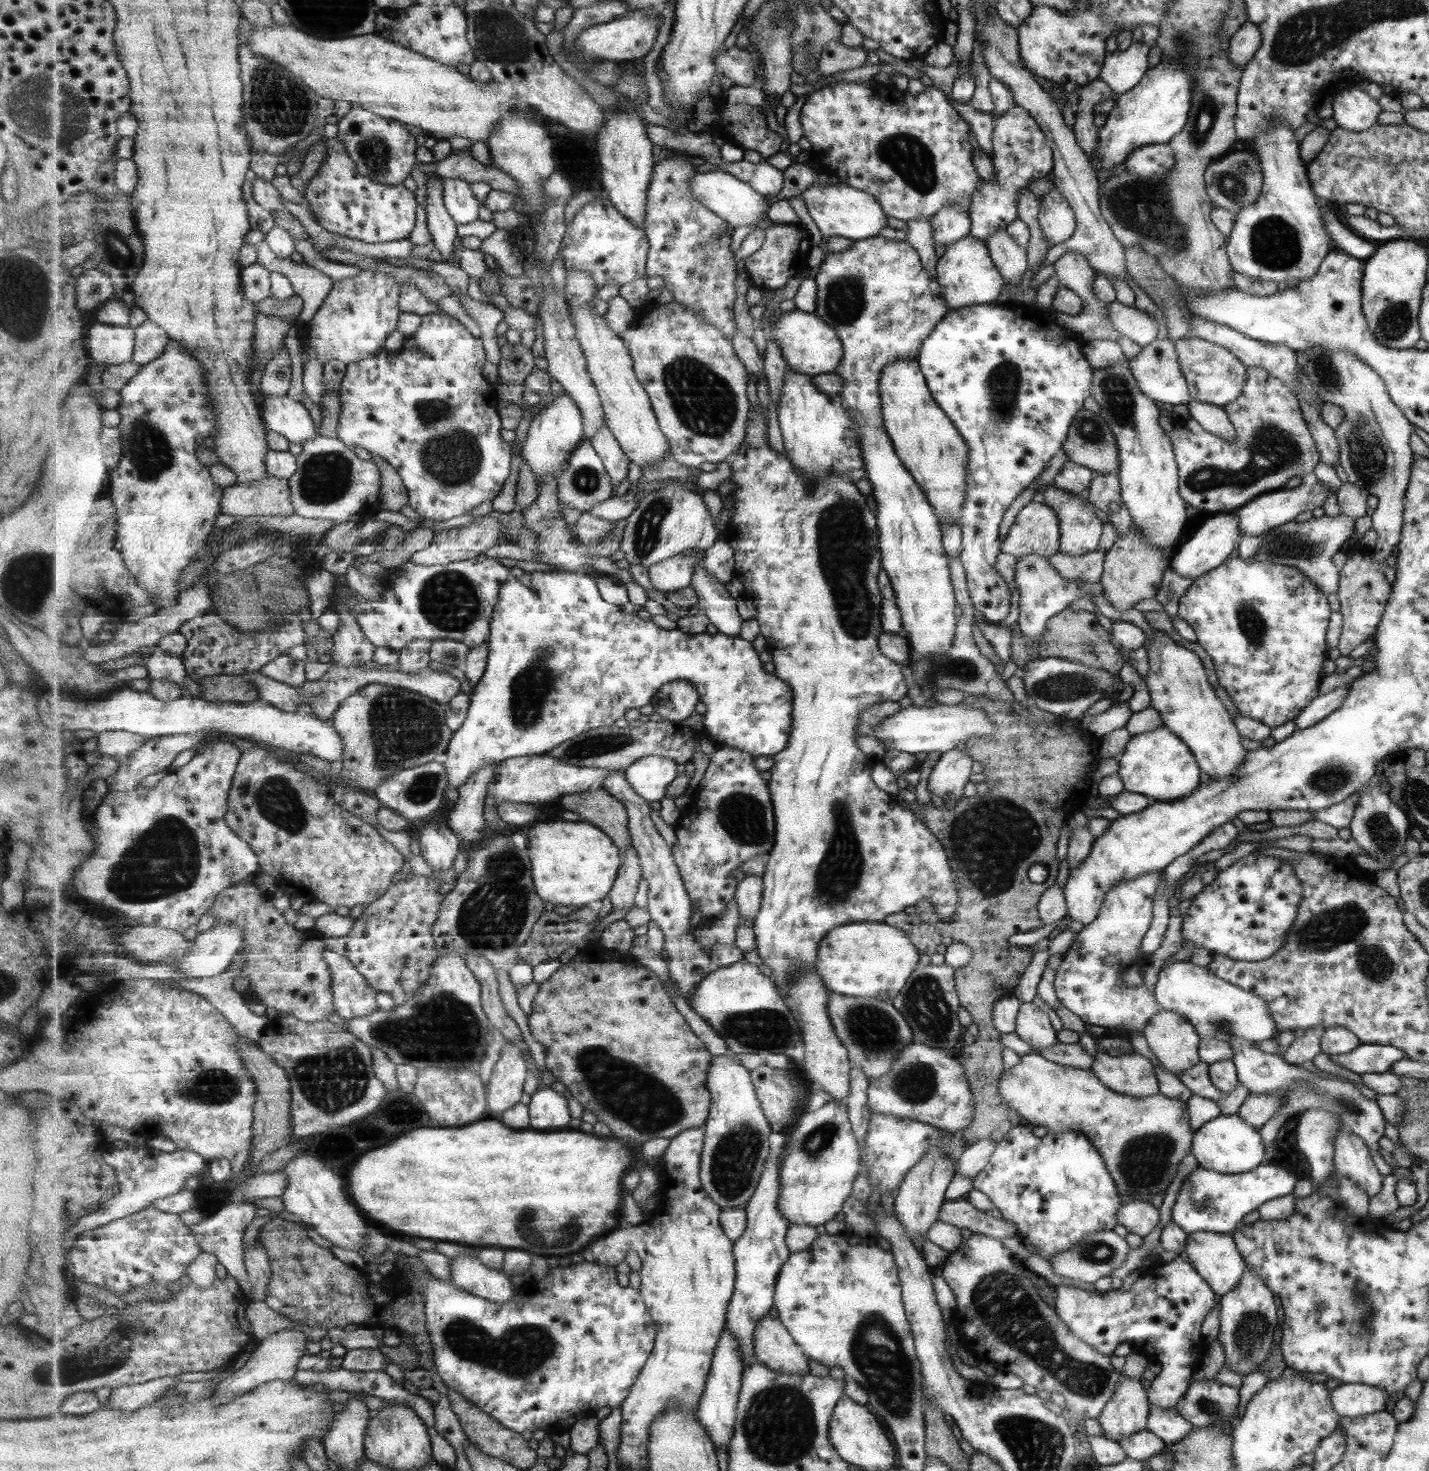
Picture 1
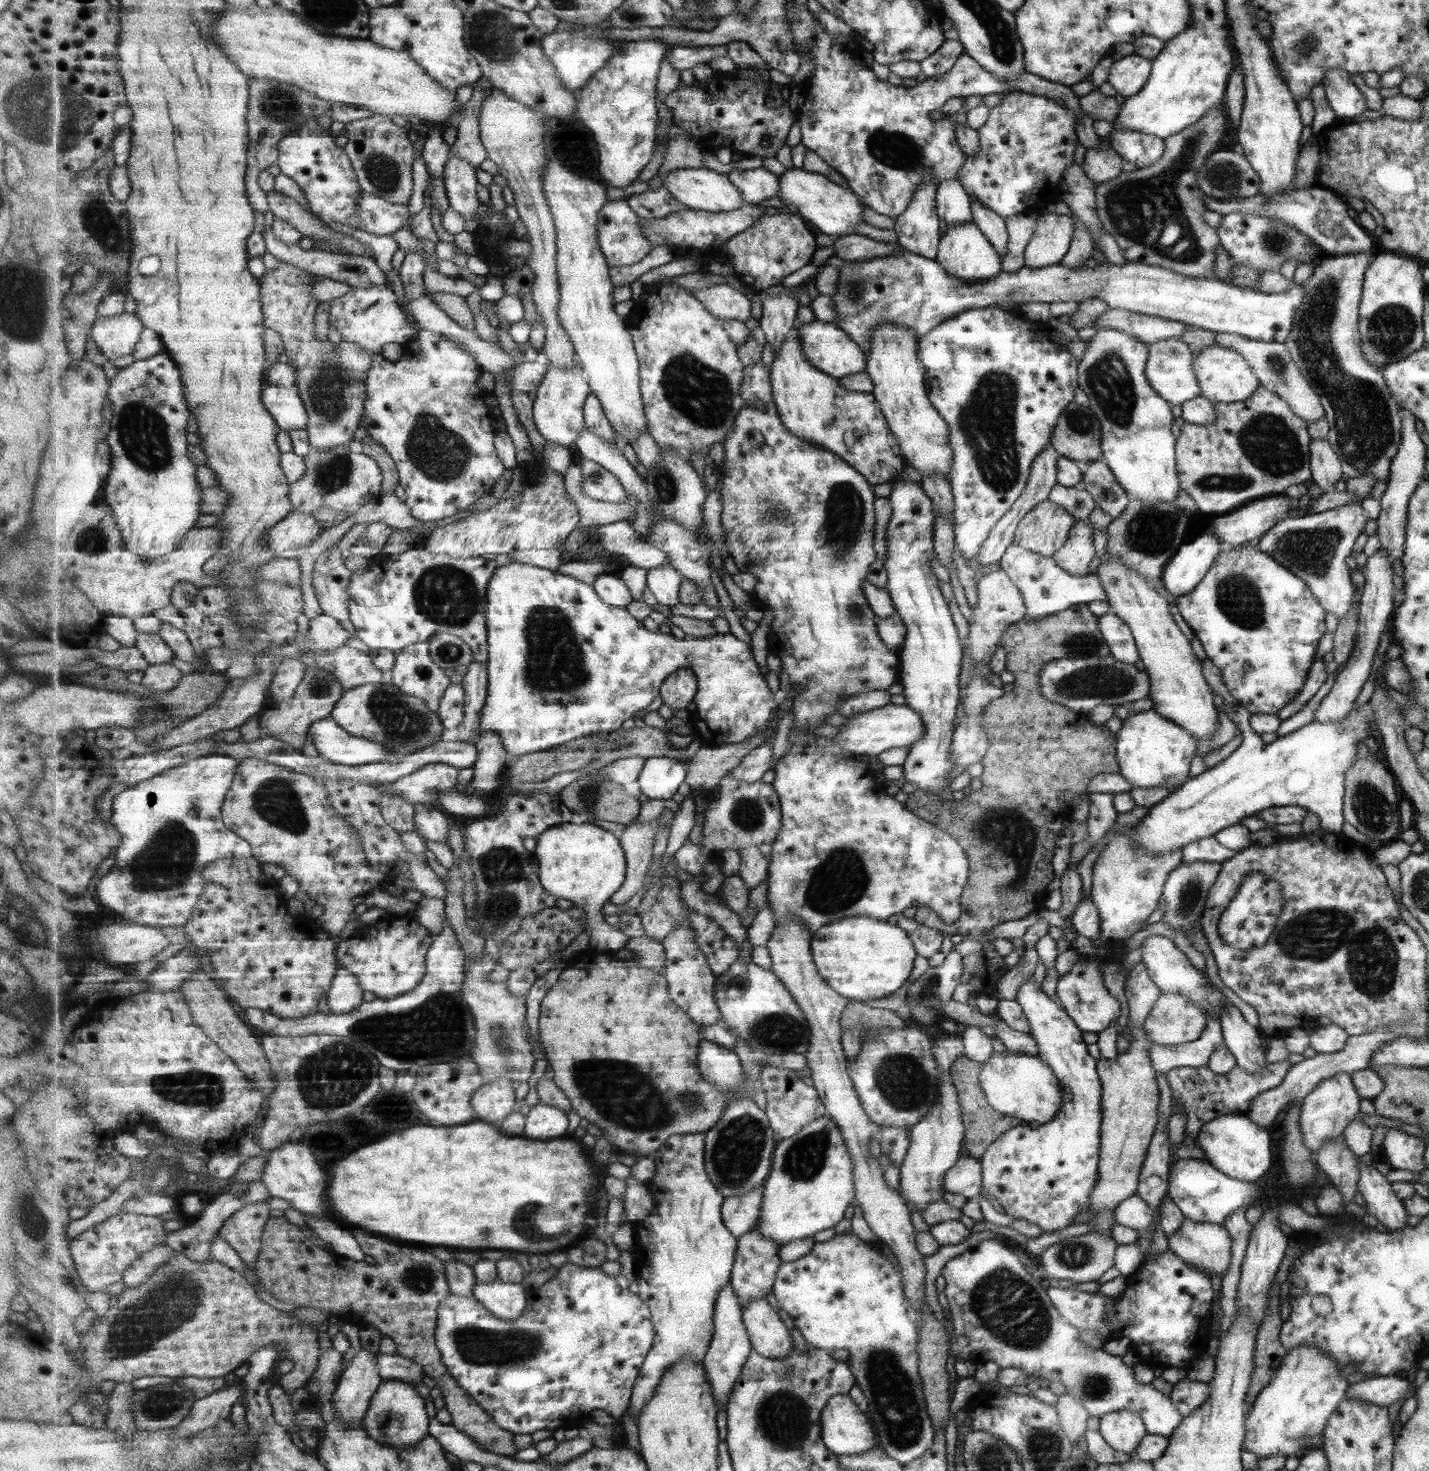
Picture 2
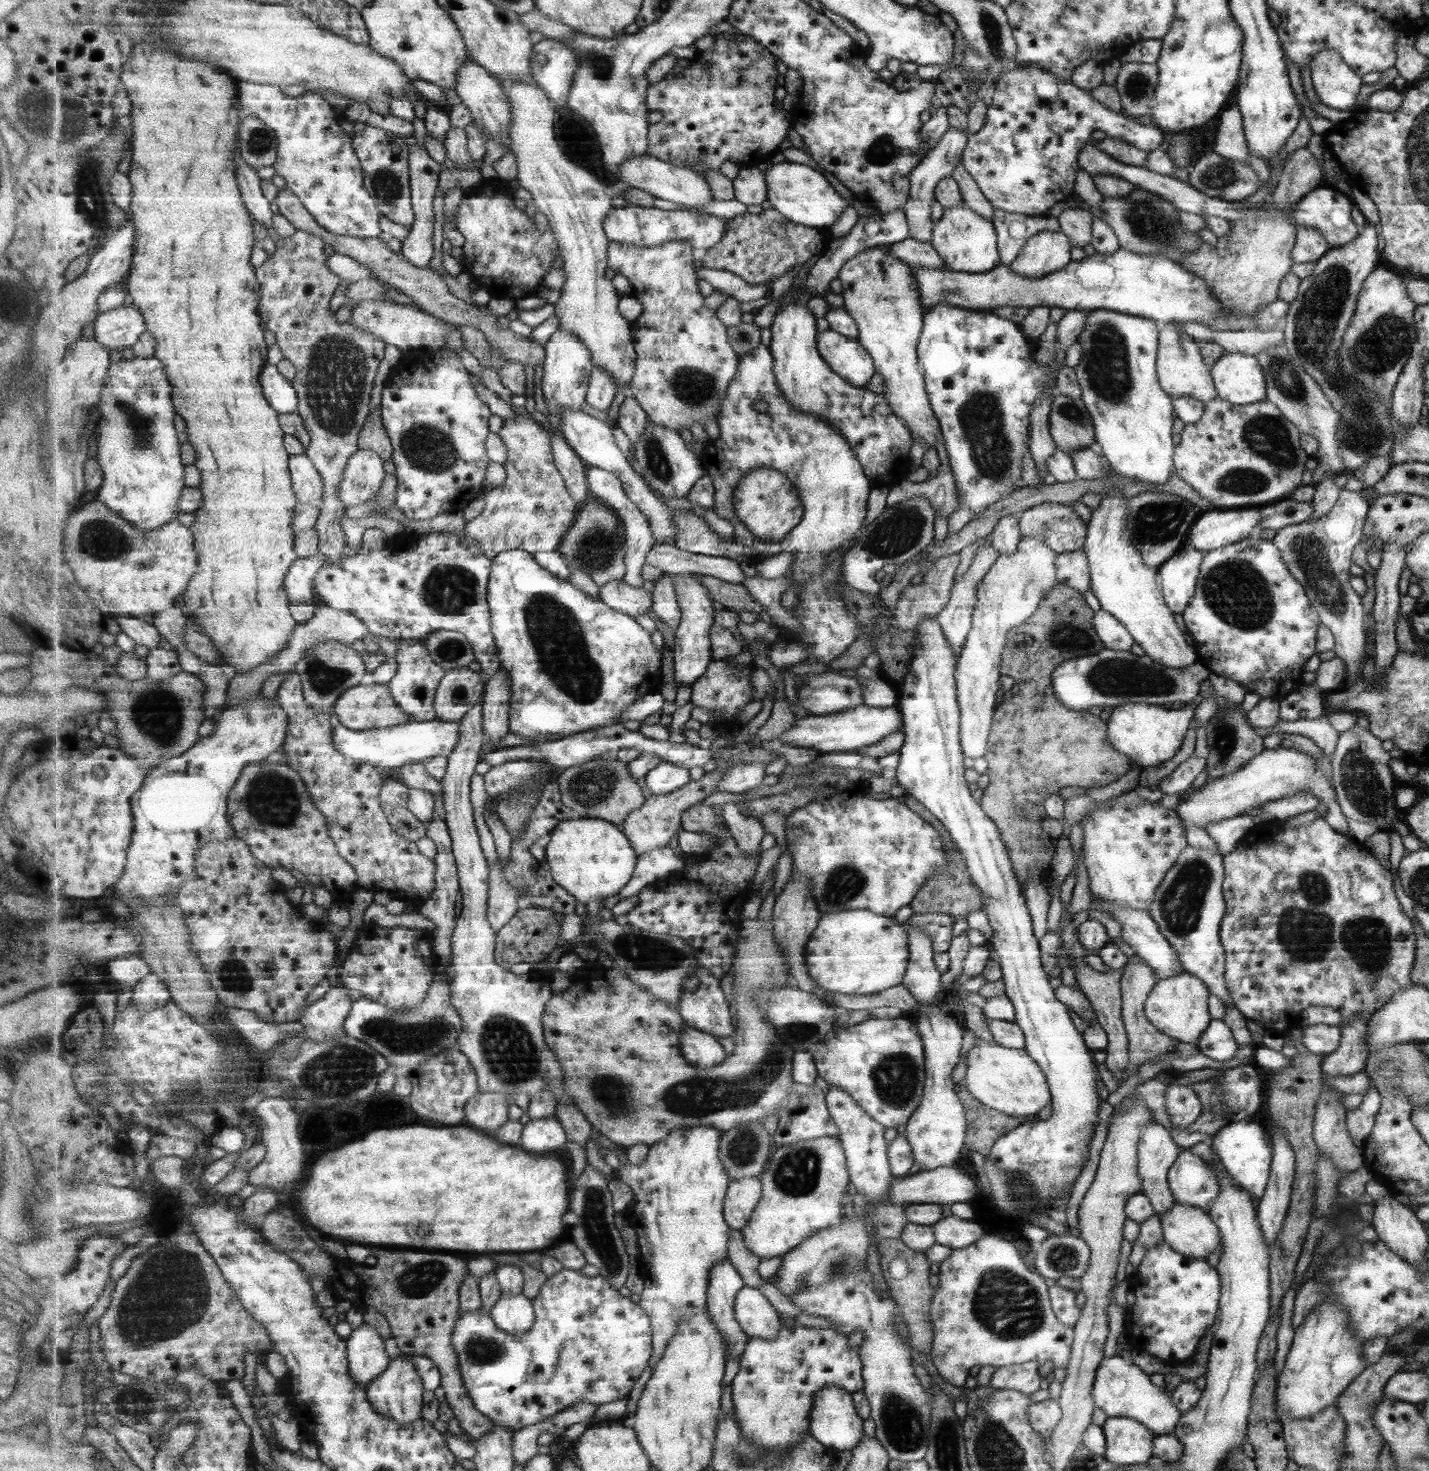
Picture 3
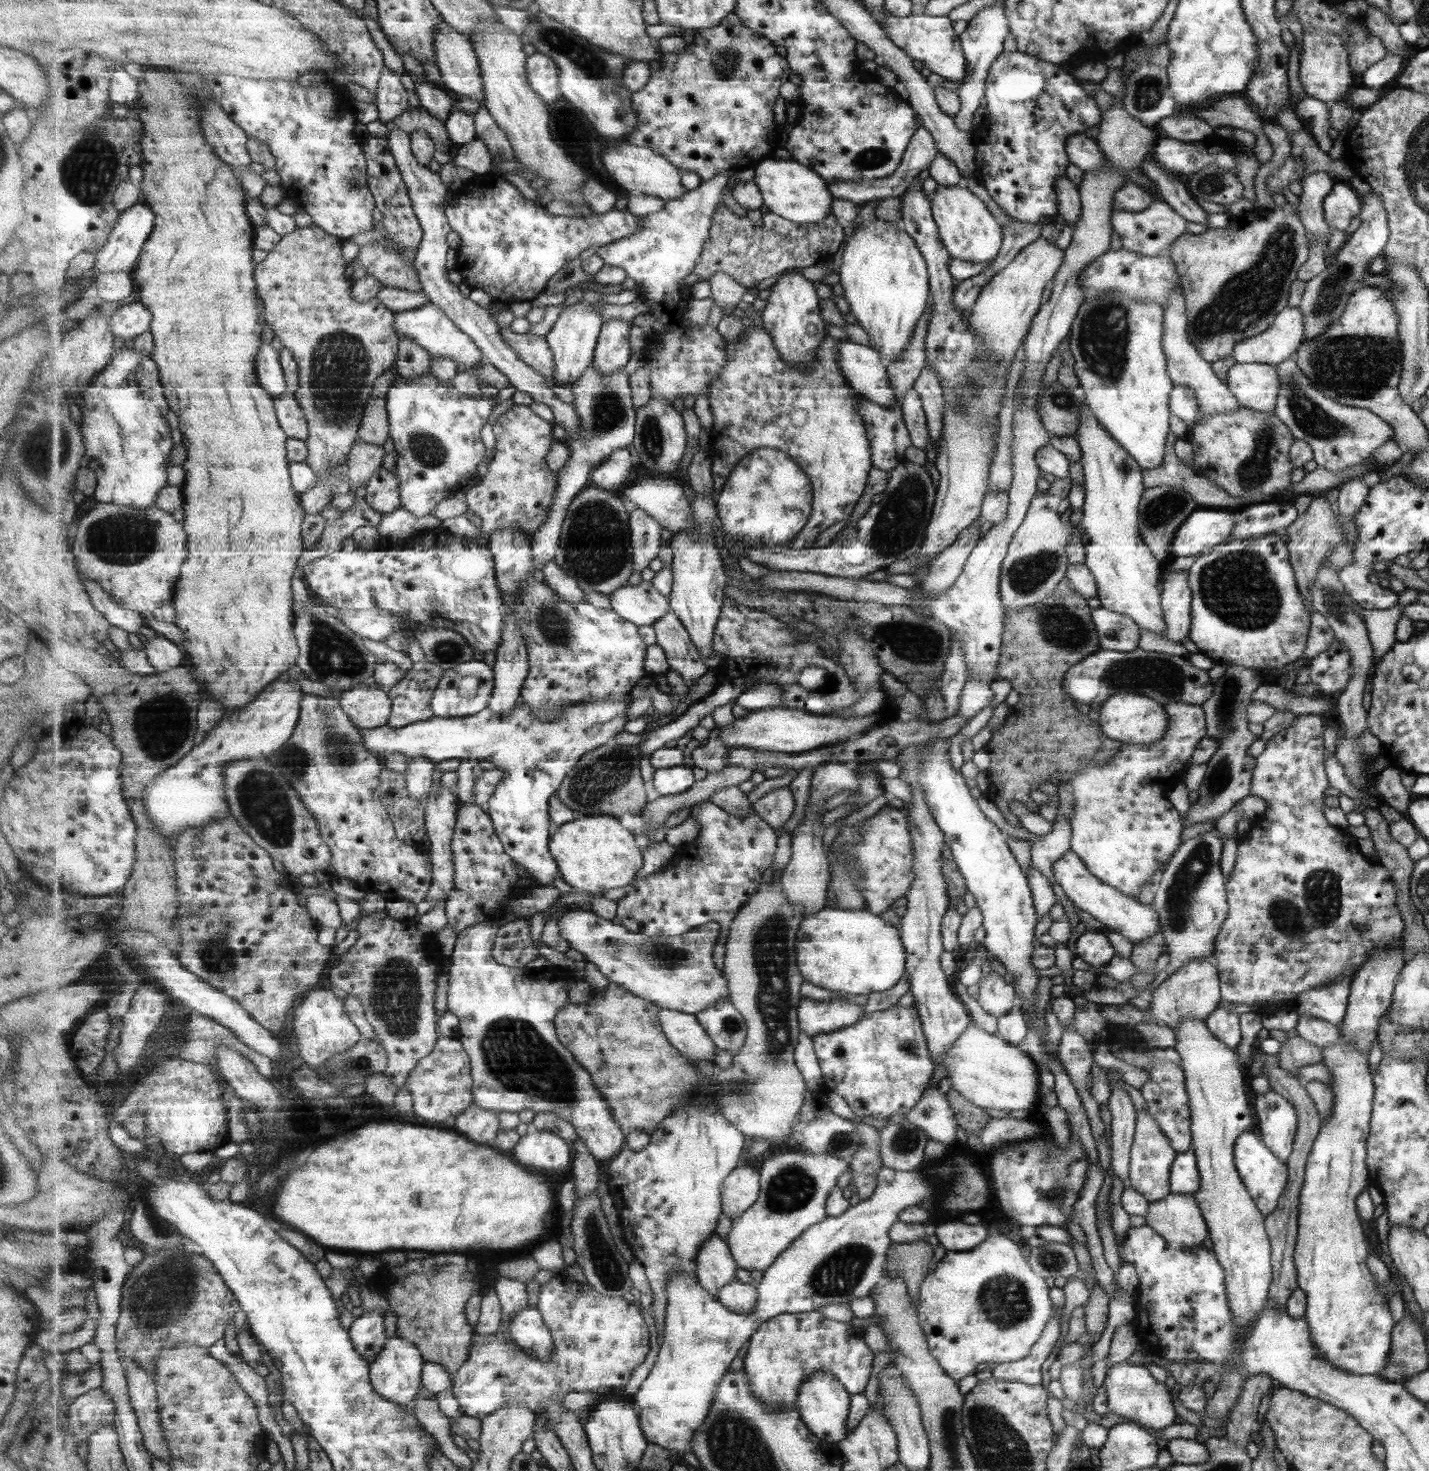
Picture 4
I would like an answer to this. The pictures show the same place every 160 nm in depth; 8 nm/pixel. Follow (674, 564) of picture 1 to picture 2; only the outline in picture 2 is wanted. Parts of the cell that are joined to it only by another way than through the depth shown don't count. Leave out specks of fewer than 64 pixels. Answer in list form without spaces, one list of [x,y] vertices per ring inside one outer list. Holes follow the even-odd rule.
[[[669,563],[648,569],[648,588],[657,599],[657,606],[667,612],[669,606],[680,603],[680,588],[684,576]]]

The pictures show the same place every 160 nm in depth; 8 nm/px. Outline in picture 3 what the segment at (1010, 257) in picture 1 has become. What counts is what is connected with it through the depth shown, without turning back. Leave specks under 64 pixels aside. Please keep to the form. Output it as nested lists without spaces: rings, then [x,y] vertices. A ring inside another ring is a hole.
[[[959,160],[958,165],[951,171],[950,177],[958,186],[963,205],[974,210],[975,214],[980,215],[985,221],[991,222],[991,215],[993,215],[994,209],[983,197],[978,186],[975,185],[975,181],[968,175],[968,172],[965,172]]]

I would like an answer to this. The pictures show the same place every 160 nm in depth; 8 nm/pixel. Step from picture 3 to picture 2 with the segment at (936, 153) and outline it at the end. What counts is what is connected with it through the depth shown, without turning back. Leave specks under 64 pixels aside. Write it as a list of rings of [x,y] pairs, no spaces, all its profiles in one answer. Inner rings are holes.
[[[930,176],[917,186],[911,203],[902,215],[894,219],[893,232],[897,245],[909,253],[934,260],[937,253],[939,222],[935,211],[937,181]]]

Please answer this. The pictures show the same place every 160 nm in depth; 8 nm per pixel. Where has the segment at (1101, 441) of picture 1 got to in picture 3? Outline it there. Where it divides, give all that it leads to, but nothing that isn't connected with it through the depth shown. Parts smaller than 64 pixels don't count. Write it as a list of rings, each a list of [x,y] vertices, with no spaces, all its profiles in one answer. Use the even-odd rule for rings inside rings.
[[[1054,395],[1048,414],[1048,429],[1056,446],[1065,454],[1088,448],[1094,441],[1094,426],[1079,398]]]

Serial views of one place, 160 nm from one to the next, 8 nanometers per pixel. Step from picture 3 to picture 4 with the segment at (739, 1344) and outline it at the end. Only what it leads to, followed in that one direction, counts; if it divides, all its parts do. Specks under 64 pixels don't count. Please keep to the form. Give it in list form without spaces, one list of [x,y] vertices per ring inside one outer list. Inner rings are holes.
[[[712,1234],[699,1251],[699,1285],[719,1299],[721,1289],[737,1281],[737,1268],[738,1262],[727,1240],[723,1241],[718,1235]]]

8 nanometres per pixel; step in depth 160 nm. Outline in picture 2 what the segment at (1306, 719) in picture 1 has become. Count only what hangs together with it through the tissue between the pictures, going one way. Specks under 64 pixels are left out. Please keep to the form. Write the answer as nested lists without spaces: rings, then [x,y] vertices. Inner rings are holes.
[[[1375,251],[1323,255],[1312,275],[1301,284],[1304,300],[1283,344],[1307,384],[1319,396],[1330,426],[1324,439],[1337,455],[1342,473],[1348,478],[1372,476],[1377,481],[1388,481],[1391,460],[1398,454],[1402,440],[1402,416],[1382,373],[1364,357],[1358,333],[1363,275],[1374,255]],[[1379,547],[1375,554],[1367,557],[1365,562],[1366,572],[1364,574],[1364,587],[1361,590],[1360,608],[1358,608],[1358,632],[1354,641],[1354,650],[1351,651],[1350,659],[1347,660],[1337,672],[1333,687],[1319,704],[1313,710],[1313,723],[1325,724],[1325,722],[1341,722],[1340,720],[1349,714],[1352,710],[1354,701],[1361,691],[1363,683],[1370,676],[1370,672],[1374,664],[1376,664],[1375,649],[1379,644],[1379,636],[1385,630],[1385,626],[1390,622],[1393,614],[1393,587],[1391,583],[1390,560],[1384,553],[1384,550]]]

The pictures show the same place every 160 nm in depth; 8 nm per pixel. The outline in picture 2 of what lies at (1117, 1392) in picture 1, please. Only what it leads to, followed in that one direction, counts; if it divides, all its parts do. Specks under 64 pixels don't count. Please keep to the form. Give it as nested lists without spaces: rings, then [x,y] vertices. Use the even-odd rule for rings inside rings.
[[[1123,1409],[1100,1416],[1098,1431],[1114,1451],[1131,1454],[1143,1438],[1146,1428],[1138,1413]]]

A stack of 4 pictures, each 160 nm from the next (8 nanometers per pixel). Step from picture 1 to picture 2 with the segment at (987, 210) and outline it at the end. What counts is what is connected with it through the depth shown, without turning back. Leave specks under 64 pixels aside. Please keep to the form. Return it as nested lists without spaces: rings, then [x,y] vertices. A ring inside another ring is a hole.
[[[1013,91],[1005,93],[999,106],[990,108],[988,119],[979,130],[979,152],[976,156],[966,156],[966,162],[960,166],[957,178],[965,193],[989,209],[997,217],[1009,218],[1014,215],[1023,215],[1035,210],[1042,211],[1049,204],[1061,197],[1062,176],[1066,168],[1073,163],[1073,150],[1078,142],[1074,133],[1076,112],[1049,100],[1038,94]]]

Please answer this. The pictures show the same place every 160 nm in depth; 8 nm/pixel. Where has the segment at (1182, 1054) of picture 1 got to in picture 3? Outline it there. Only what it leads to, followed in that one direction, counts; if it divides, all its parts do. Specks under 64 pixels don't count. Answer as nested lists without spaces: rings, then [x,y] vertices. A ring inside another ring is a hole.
[[[1187,972],[1156,980],[1145,999],[1144,1015],[1159,1032],[1166,1034],[1172,1040],[1197,1044],[1211,1020],[1206,1003],[1208,995],[1209,992],[1202,980]]]

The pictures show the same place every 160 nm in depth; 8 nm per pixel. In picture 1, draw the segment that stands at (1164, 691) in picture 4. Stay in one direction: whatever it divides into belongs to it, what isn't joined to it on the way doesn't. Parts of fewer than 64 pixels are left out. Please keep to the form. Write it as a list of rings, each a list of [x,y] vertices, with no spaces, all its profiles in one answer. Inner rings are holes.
[[[1047,657],[1031,660],[1026,664],[1021,674],[1023,689],[1028,698],[1033,699],[1033,704],[1045,712],[1059,718],[1079,720],[1083,718],[1085,711],[1097,700],[1101,700],[1108,686],[1115,686],[1117,695],[1120,690],[1120,680],[1117,675],[1111,675],[1102,669],[1091,668],[1074,661],[1059,659],[1059,657]]]

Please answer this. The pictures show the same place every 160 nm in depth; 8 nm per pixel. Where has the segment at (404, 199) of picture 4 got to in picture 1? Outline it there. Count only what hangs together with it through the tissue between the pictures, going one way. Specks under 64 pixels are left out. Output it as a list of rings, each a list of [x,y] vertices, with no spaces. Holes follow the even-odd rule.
[[[352,104],[351,110],[337,125],[337,136],[346,144],[347,152],[358,164],[363,176],[371,177],[373,182],[387,184],[391,188],[403,184],[405,178],[411,176],[418,162],[415,152],[421,139],[413,136],[402,122],[379,116],[360,104]]]

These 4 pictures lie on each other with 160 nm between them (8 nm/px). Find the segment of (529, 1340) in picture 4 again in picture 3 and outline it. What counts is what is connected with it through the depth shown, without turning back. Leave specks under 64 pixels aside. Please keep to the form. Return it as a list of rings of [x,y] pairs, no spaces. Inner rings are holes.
[[[503,1294],[490,1313],[499,1328],[519,1336],[535,1324],[534,1302],[524,1294]]]

